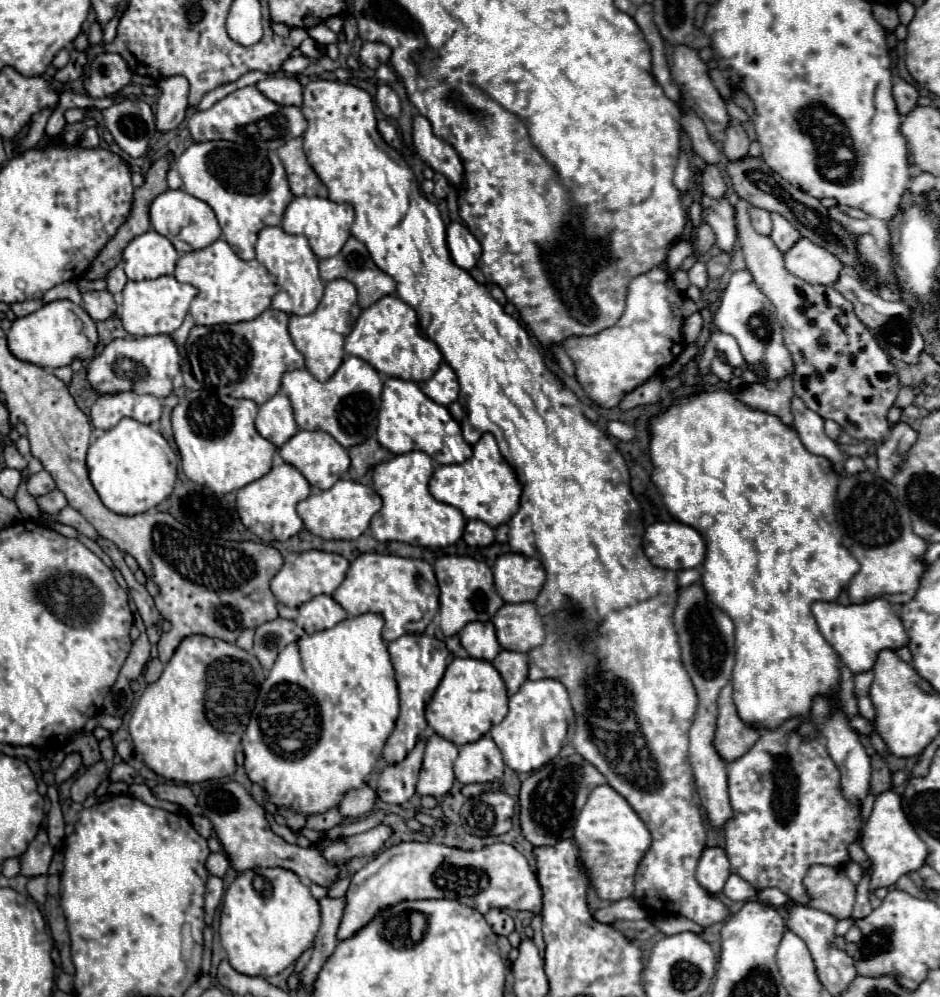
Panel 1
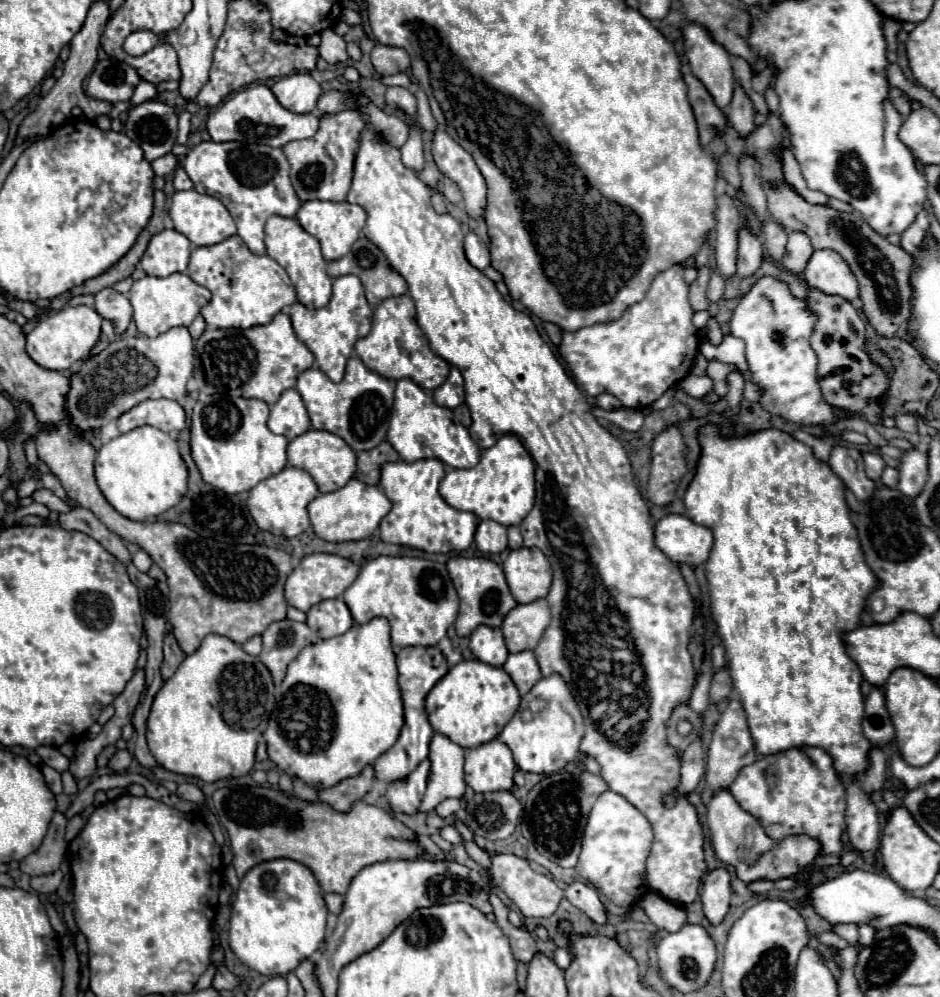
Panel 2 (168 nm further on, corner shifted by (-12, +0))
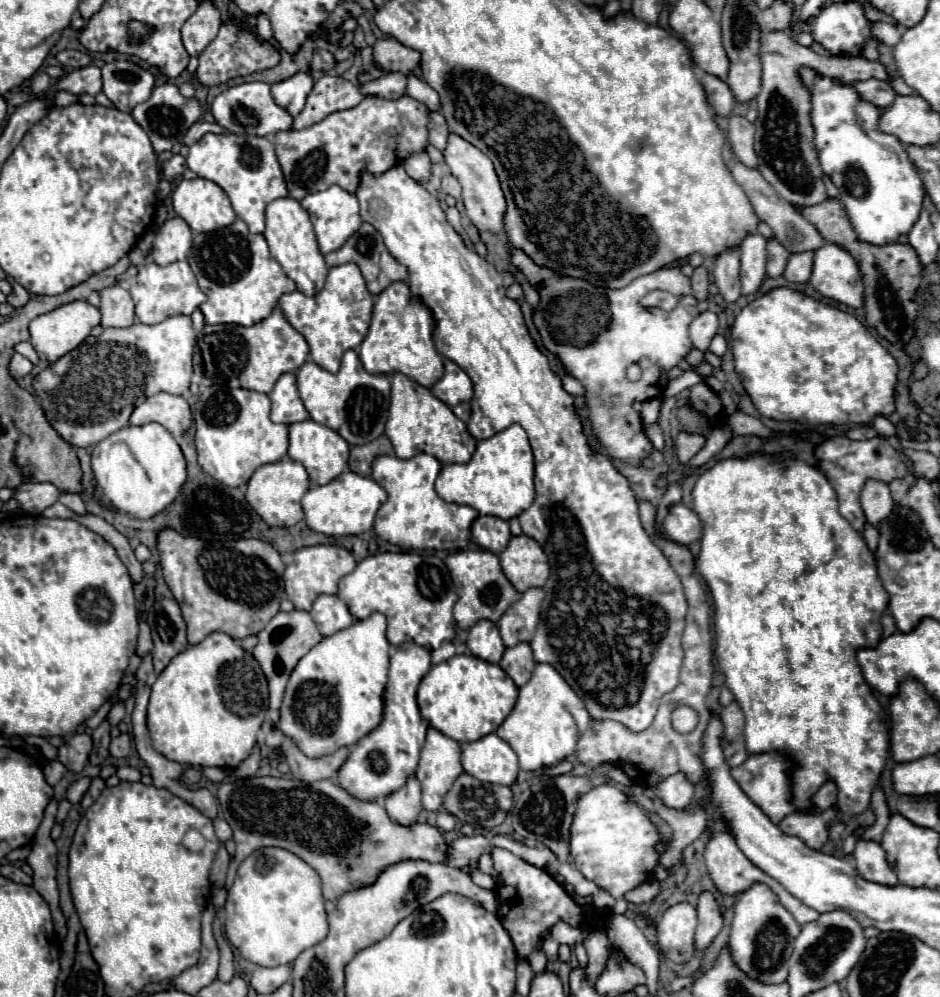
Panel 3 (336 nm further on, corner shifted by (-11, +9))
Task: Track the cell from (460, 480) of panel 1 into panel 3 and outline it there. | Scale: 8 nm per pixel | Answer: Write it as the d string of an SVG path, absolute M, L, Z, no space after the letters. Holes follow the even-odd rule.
M520 425L482 439L476 445L476 453L468 463L444 465L436 479L436 493L458 505L474 507L482 515L494 515L500 519L518 517L534 501L534 461L528 435Z

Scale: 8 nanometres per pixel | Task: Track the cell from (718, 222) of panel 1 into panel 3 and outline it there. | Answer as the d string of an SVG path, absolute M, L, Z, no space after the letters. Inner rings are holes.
M750 233L740 245L740 279L742 293L754 293L766 275L766 237L760 233Z

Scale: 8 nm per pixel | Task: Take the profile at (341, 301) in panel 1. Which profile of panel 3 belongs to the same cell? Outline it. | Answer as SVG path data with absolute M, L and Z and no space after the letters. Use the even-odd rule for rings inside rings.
M356 263L332 267L324 289L314 297L306 297L300 291L292 291L280 297L280 307L286 319L290 319L290 325L310 343L312 361L330 373L338 373L344 351L356 349L366 337L372 317L372 305L374 297L368 293Z

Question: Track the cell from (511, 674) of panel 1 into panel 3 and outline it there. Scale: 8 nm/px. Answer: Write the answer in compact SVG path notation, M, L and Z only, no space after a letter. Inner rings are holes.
M518 643L514 647L508 647L502 655L500 667L514 679L518 687L522 687L530 679L536 667L536 661L532 657L532 647L528 643Z

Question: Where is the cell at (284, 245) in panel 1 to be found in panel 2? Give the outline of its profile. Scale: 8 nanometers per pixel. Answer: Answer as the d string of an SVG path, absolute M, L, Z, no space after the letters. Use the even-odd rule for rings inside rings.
M271 216L271 220L267 220L265 224L265 246L267 246L267 254L285 268L285 272L289 274L295 292L297 292L297 300L307 306L307 308L323 308L327 306L327 300L331 298L331 284L333 280L327 276L327 262L321 256L321 248L317 238L313 238L311 234L307 234L301 224L297 222L297 218L285 218L285 216Z

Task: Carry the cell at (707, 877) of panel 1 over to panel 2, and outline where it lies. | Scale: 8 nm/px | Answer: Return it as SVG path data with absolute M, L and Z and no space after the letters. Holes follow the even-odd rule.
M717 868L709 876L705 876L699 898L703 904L705 918L713 926L721 924L725 914L729 912L729 902L731 902L731 876L729 876L729 872L723 868Z

